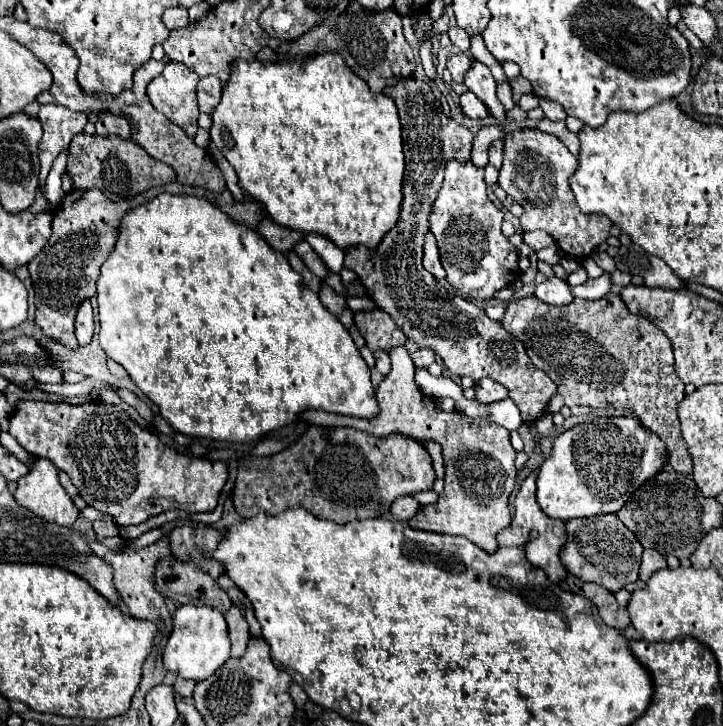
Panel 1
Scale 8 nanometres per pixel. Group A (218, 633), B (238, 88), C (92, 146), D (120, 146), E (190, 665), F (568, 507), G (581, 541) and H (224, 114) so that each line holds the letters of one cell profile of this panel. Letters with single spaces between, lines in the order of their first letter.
A E
B H
C D
F
G

